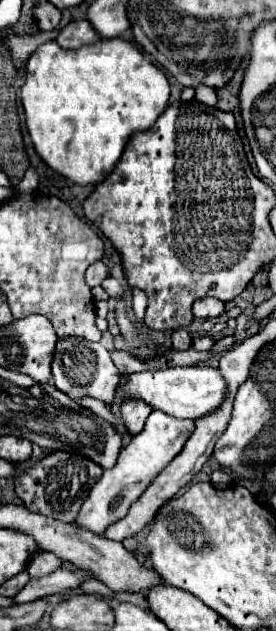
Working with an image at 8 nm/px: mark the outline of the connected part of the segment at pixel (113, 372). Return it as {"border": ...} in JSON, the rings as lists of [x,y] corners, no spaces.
{"border":[[[84,338],[58,340],[52,362],[52,374],[54,374],[54,386],[64,394],[68,394],[72,400],[90,396],[108,406],[114,402],[114,394],[120,384],[120,372],[112,362],[110,352],[100,342],[86,342]]]}

